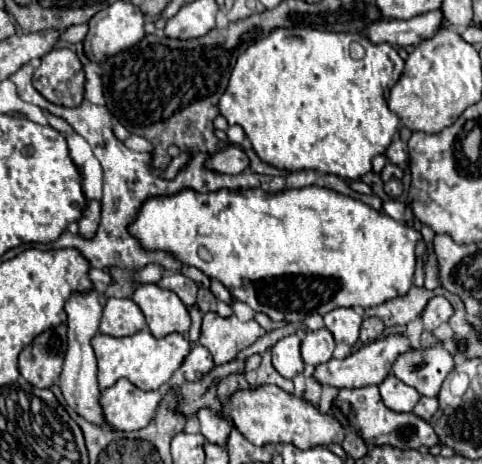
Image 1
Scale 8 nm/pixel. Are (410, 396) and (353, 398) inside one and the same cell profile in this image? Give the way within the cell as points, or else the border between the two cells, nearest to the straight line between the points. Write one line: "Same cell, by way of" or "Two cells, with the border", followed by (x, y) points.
Two cells, with the border (379, 385), (379, 392), (382, 401), (384, 402), (384, 405), (388, 407), (388, 409), (392, 409), (392, 411), (395, 411), (396, 413), (413, 412)

